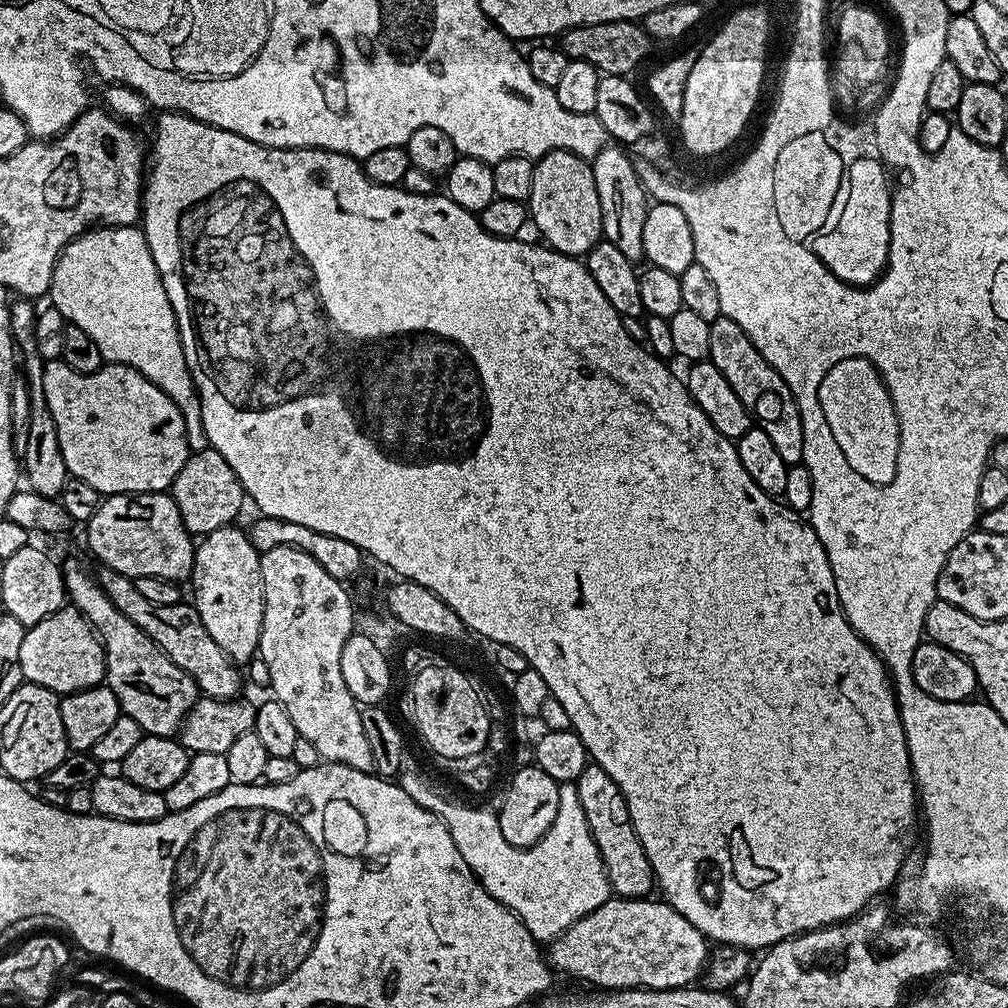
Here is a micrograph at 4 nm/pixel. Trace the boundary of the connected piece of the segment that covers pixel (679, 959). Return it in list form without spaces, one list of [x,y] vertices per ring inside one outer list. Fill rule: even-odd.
[[[609,898],[598,910],[586,914],[574,922],[561,936],[555,936],[546,948],[546,959],[557,973],[565,972],[576,980],[585,980],[593,984],[596,990],[619,990],[622,988],[686,988],[695,985],[701,979],[704,966],[710,955],[710,944],[703,934],[678,910],[674,910],[663,899]]]

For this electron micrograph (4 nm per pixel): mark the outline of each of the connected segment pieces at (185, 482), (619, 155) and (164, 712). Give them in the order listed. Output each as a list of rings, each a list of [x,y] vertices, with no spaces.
[[[212,447],[203,448],[200,452],[192,452],[188,461],[178,470],[170,489],[172,500],[178,506],[178,514],[193,537],[209,536],[214,530],[227,528],[232,520],[246,505],[246,497],[242,482],[238,482],[238,474],[230,470],[230,462],[218,454]]]
[[[606,146],[590,163],[594,174],[594,186],[598,190],[602,206],[603,239],[618,246],[618,250],[621,254],[626,254],[626,258],[640,262],[644,260],[642,226],[646,226],[650,197],[640,184],[633,157],[628,157],[623,151],[627,152],[620,146]]]
[[[63,561],[62,571],[67,603],[88,619],[88,624],[98,633],[104,646],[106,687],[114,690],[121,713],[134,718],[147,735],[175,737],[180,723],[198,699],[194,678],[190,678],[186,670],[174,666],[164,651],[146,633],[138,630],[138,626],[134,626],[134,622],[130,622],[130,618],[110,602],[110,598],[106,598],[95,575],[84,569],[82,561]]]

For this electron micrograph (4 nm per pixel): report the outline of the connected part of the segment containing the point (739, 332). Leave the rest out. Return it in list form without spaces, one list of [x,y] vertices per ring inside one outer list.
[[[720,315],[710,324],[708,359],[714,366],[718,366],[722,378],[730,382],[734,394],[738,394],[742,406],[746,406],[746,410],[752,415],[755,427],[766,430],[770,442],[782,457],[782,462],[790,466],[799,465],[804,459],[804,435],[796,399],[790,386],[786,386],[786,382],[778,374],[778,370],[774,370],[774,366],[770,366],[766,358],[762,358],[754,342],[750,342],[746,330],[742,330],[738,322]]]

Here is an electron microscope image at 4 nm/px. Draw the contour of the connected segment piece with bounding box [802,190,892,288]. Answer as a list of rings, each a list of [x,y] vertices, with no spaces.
[[[886,190],[882,194],[882,202],[872,200],[872,205],[860,208],[856,216],[848,216],[844,220],[831,220],[826,222],[822,229],[806,230],[802,234],[802,243],[842,282],[866,288],[879,280],[881,272],[888,264],[891,209],[892,192]]]

